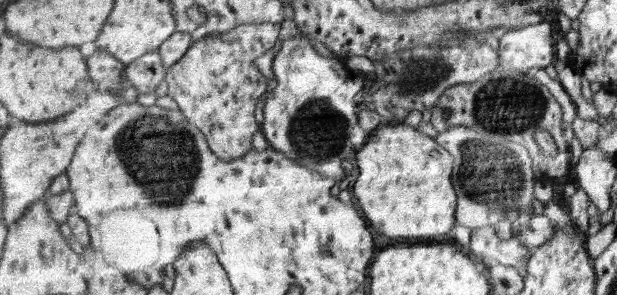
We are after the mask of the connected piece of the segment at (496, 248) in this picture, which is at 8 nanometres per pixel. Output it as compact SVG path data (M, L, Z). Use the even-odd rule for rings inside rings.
M484 227L478 231L472 231L471 251L483 260L490 262L527 263L530 261L532 249L524 247L515 237L511 240L500 240L498 235L499 228Z

